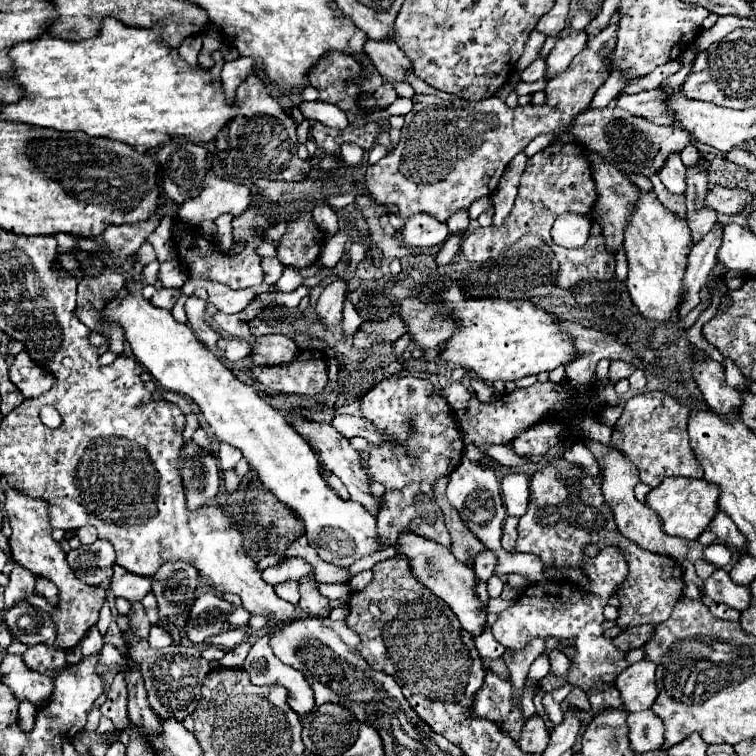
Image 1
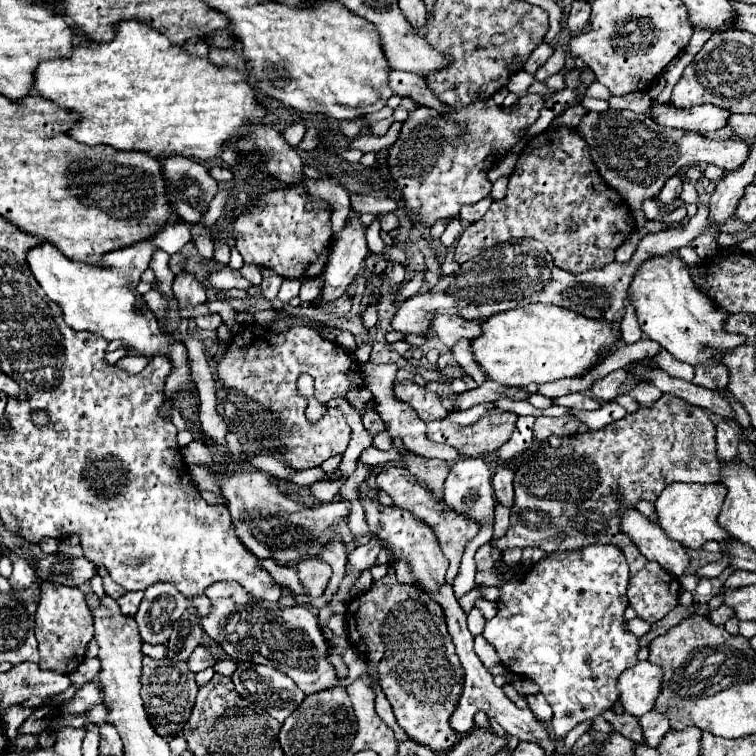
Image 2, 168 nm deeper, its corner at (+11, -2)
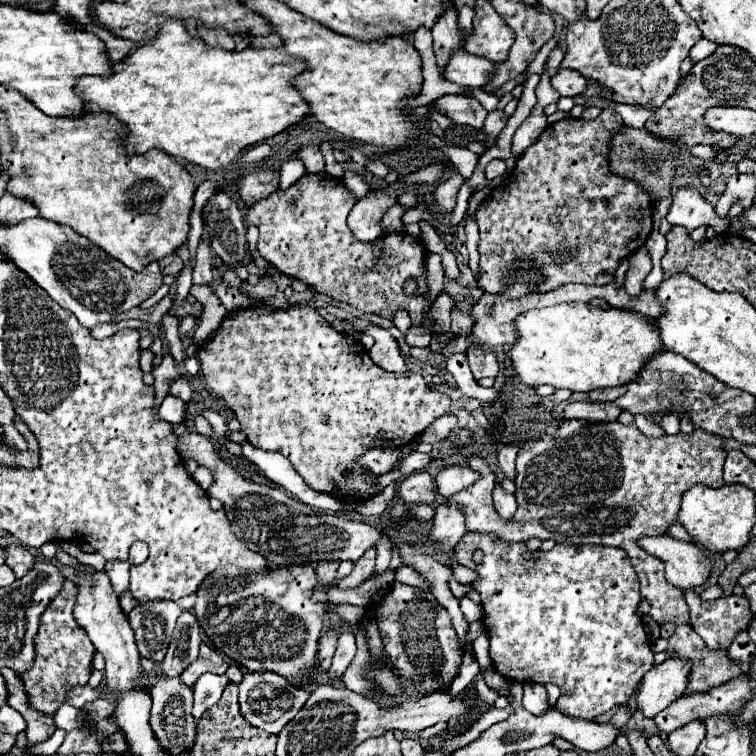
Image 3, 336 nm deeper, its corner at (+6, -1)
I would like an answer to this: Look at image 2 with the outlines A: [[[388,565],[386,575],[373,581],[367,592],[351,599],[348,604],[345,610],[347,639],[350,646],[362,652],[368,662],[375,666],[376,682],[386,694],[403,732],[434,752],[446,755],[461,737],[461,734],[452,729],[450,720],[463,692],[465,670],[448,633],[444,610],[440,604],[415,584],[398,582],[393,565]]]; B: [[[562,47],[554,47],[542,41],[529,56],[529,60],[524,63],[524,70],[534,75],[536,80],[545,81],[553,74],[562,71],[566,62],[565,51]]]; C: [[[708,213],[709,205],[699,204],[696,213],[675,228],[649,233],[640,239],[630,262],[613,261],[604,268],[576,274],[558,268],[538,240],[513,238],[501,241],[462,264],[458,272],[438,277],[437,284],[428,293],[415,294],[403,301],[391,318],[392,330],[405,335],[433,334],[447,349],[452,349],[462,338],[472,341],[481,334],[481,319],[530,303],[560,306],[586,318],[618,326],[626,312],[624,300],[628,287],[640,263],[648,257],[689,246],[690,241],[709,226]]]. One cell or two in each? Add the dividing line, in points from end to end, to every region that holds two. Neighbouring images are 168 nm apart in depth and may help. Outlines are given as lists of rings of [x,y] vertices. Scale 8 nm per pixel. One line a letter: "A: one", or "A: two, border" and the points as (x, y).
A: one
B: two, border (555, 48), (546, 61), (533, 74)
C: two, border (480, 320), (443, 313), (436, 315), (429, 322), (428, 333)

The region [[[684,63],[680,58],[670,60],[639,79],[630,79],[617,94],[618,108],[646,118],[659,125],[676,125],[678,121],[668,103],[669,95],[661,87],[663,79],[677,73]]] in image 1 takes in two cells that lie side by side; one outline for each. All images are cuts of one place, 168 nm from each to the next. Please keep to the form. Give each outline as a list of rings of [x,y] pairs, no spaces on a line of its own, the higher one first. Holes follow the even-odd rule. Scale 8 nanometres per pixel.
[[[680,58],[673,59],[666,62],[666,64],[658,66],[658,68],[655,68],[655,70],[647,74],[647,76],[639,79],[630,79],[630,83],[623,86],[621,91],[617,94],[617,97],[623,94],[634,95],[661,87],[663,79],[673,73],[677,73],[682,65],[684,65],[684,63],[680,60]]]
[[[657,87],[634,95],[623,94],[616,97],[618,108],[646,118],[659,125],[676,125],[678,121],[668,103],[669,95],[663,87]]]

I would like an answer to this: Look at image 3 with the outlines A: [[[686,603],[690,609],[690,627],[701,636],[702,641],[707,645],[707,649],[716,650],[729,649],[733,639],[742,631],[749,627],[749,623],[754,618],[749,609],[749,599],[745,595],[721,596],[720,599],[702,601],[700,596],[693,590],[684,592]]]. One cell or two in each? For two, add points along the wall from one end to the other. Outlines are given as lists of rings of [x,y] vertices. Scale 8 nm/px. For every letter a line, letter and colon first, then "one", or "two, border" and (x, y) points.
A: one

